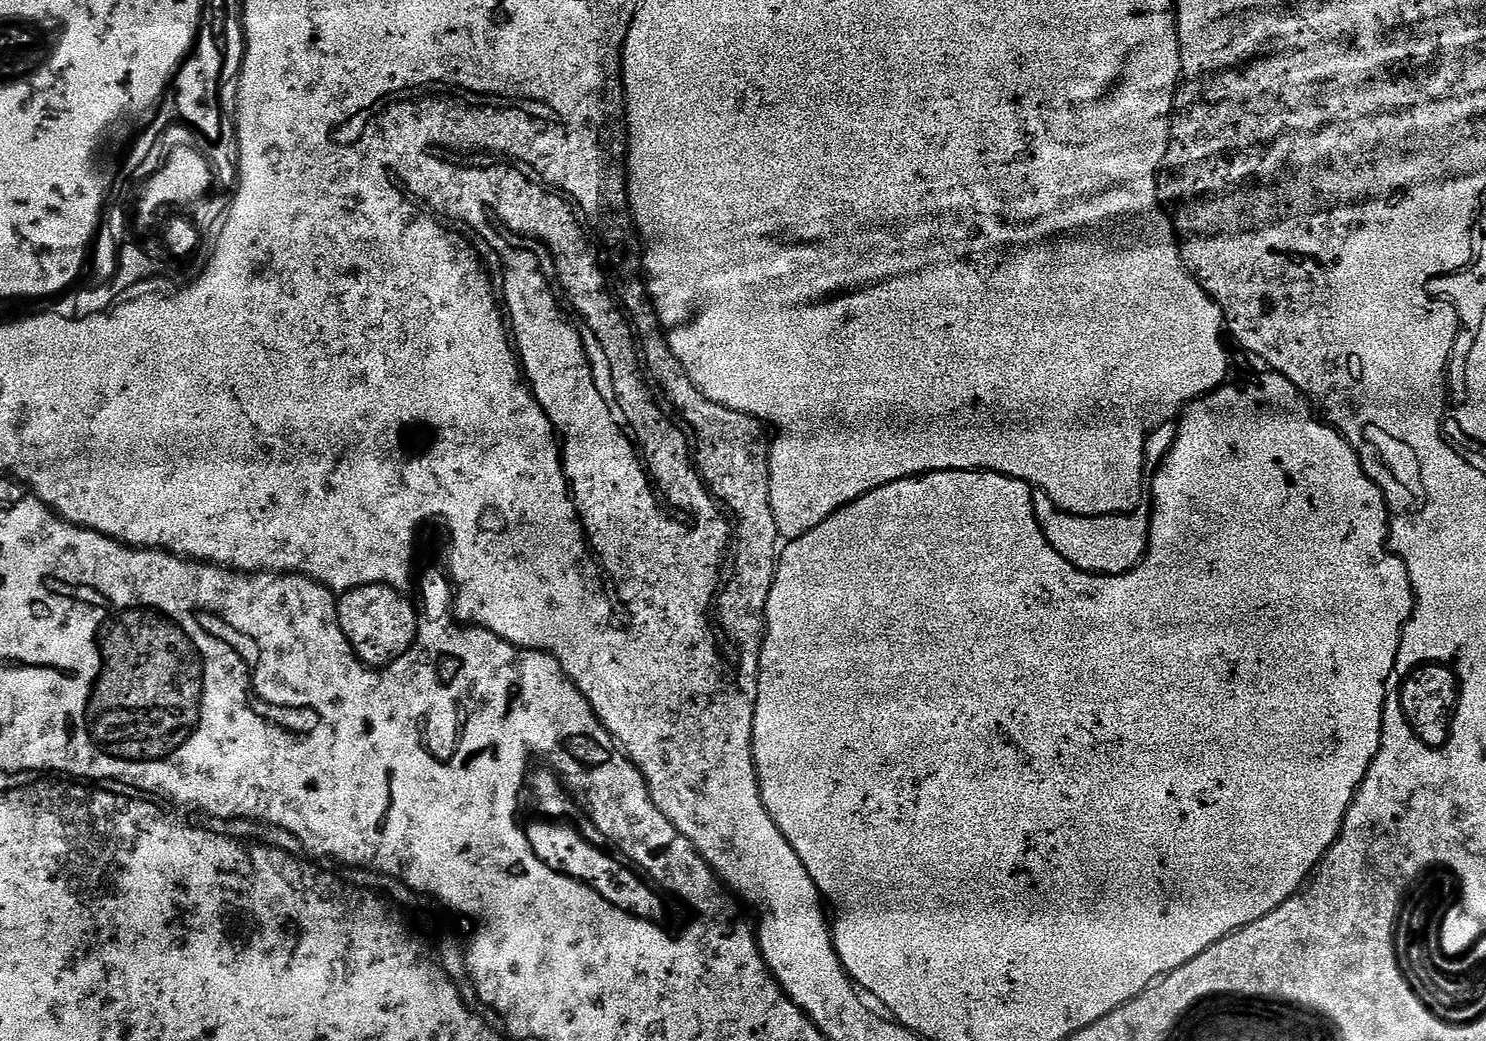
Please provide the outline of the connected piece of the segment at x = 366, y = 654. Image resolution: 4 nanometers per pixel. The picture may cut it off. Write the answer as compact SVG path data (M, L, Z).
M366 584L341 593L337 601L339 624L348 644L369 667L387 667L392 660L408 651L419 632L420 616L416 607L399 589L388 584Z

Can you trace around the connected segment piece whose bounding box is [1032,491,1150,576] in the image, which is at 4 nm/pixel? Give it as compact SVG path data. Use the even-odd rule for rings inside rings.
M1037 491L1032 501L1040 529L1046 534L1050 546L1054 546L1054 550L1058 550L1058 554L1062 554L1062 558L1066 558L1066 562L1070 562L1078 570L1092 572L1095 576L1121 576L1123 572L1137 568L1148 550L1150 512L1147 507L1141 506L1135 512L1119 516L1075 516L1069 512L1060 511L1054 501L1044 492Z

